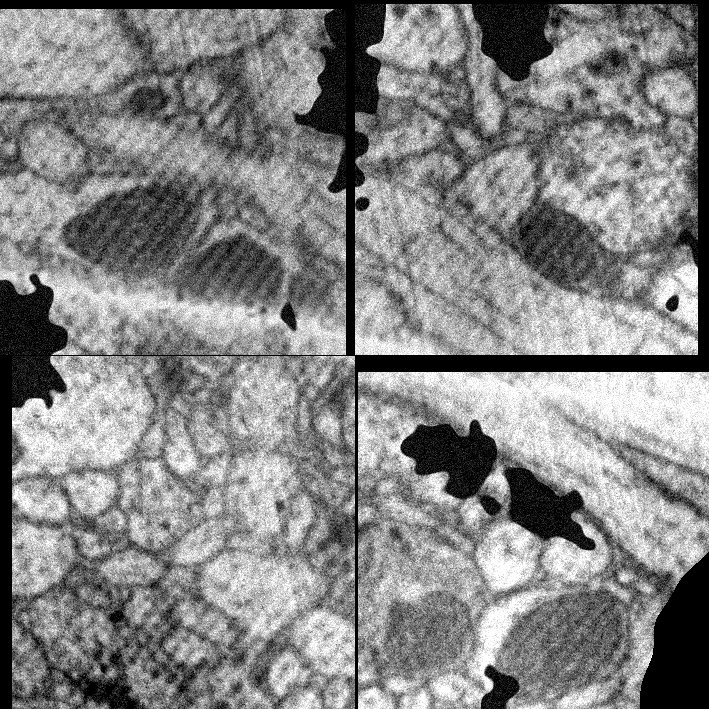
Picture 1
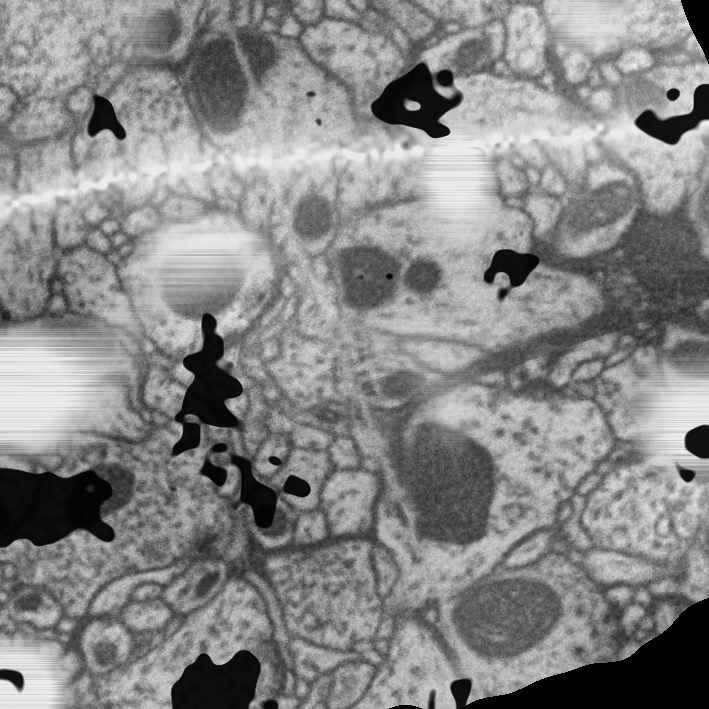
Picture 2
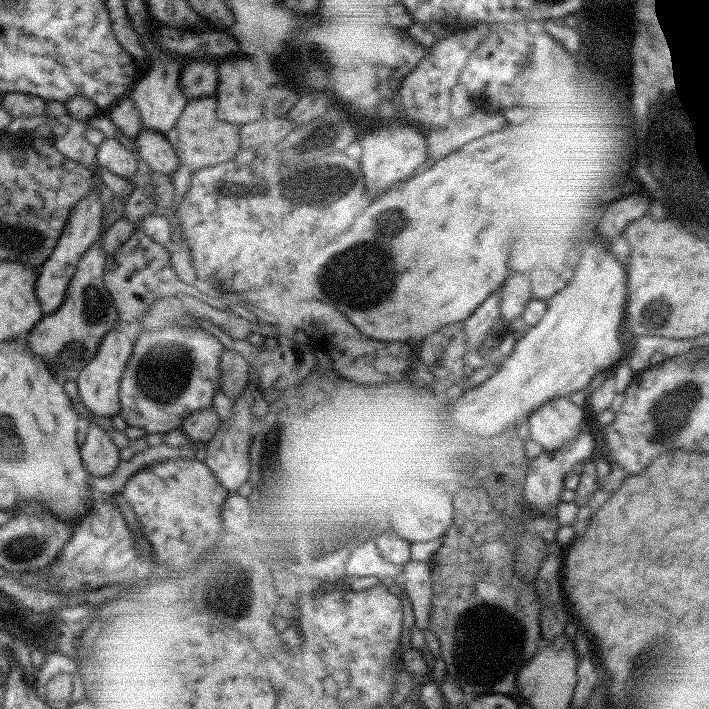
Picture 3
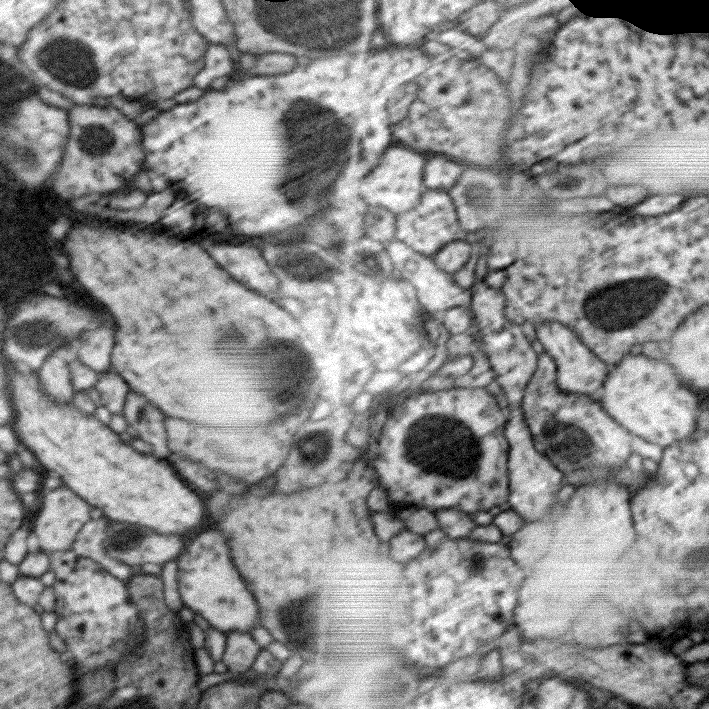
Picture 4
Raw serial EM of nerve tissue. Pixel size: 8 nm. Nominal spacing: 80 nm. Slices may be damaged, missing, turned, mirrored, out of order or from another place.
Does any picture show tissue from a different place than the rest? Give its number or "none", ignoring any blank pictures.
1

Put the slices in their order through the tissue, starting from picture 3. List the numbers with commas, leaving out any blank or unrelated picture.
3, 4, 2

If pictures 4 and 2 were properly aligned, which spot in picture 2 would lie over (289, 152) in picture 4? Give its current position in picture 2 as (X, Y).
(464, 481)

